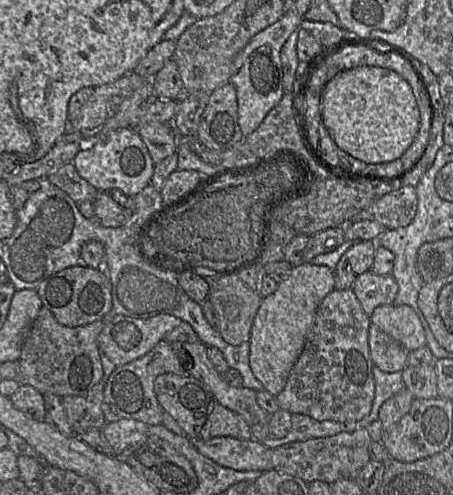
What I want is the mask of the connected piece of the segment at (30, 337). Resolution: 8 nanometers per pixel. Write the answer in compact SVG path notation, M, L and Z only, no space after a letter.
M42 307L28 331L19 357L19 372L16 380L20 385L30 385L41 394L54 394L59 397L86 395L104 376L97 336L104 326L104 320L90 324L68 327L60 324L46 307Z

